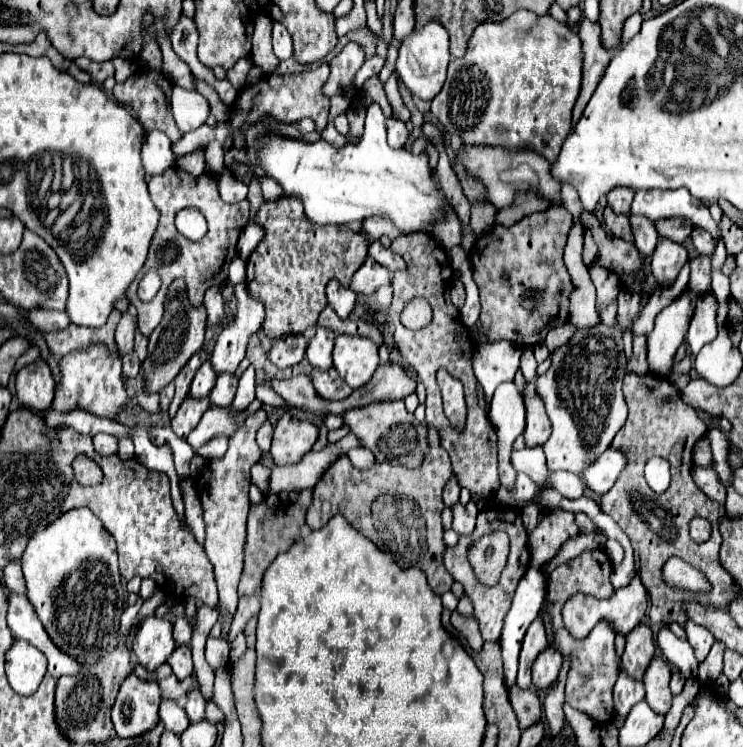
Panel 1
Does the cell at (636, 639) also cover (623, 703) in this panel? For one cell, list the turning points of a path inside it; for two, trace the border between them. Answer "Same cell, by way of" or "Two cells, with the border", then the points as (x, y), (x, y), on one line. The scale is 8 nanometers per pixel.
Two cells, with the border (621, 670), (624, 670), (632, 679), (637, 679), (638, 681), (643, 680)

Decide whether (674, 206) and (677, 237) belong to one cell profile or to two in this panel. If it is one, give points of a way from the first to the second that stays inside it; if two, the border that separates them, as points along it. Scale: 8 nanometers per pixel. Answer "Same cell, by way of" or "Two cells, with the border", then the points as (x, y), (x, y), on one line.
Two cells, with the border (655, 222), (659, 221), (660, 219), (682, 218), (687, 219), (687, 222), (692, 222), (692, 225), (694, 226)

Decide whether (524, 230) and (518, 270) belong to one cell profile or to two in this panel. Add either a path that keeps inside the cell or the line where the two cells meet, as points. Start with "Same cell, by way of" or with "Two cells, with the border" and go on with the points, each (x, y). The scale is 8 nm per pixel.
Same cell, by way of (523, 251)

